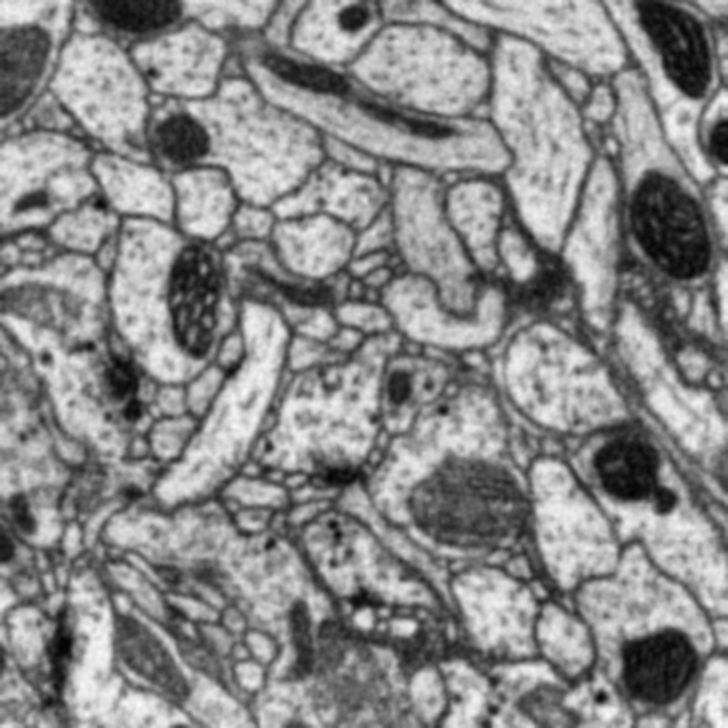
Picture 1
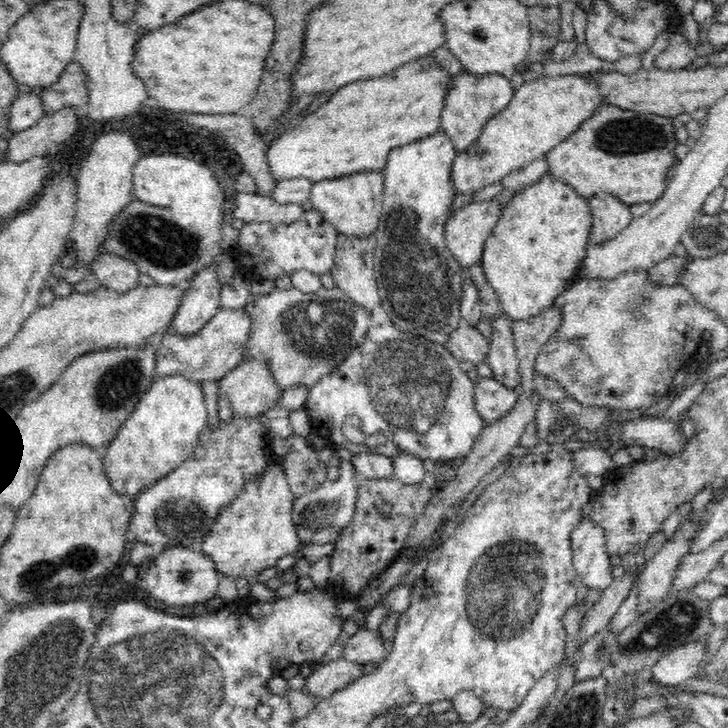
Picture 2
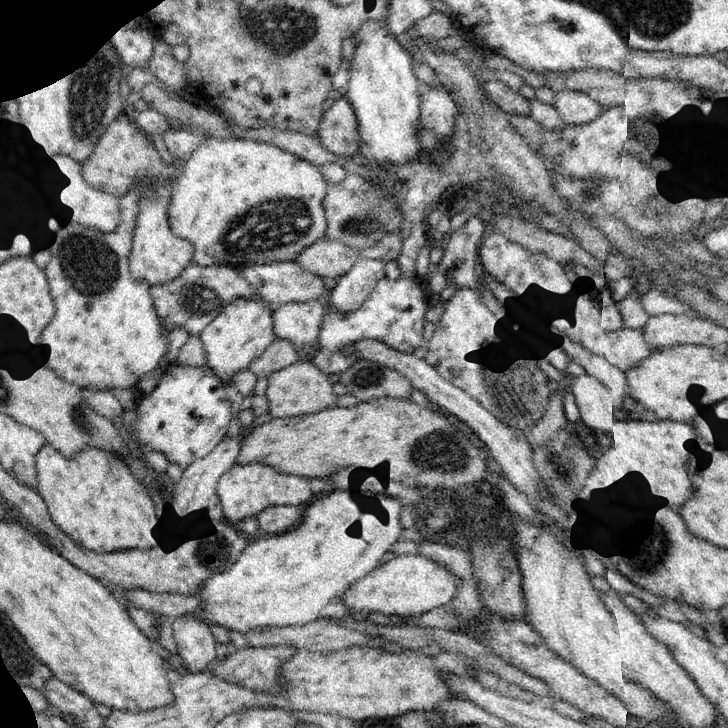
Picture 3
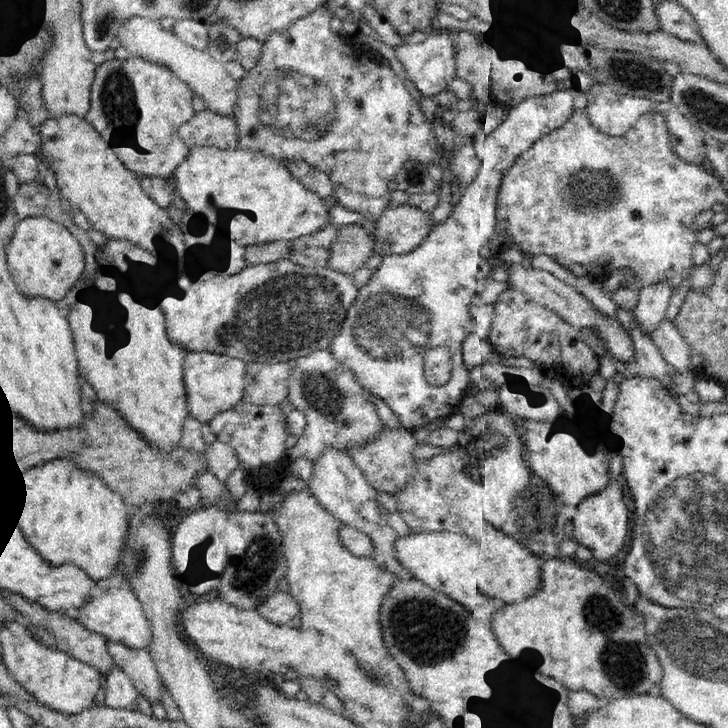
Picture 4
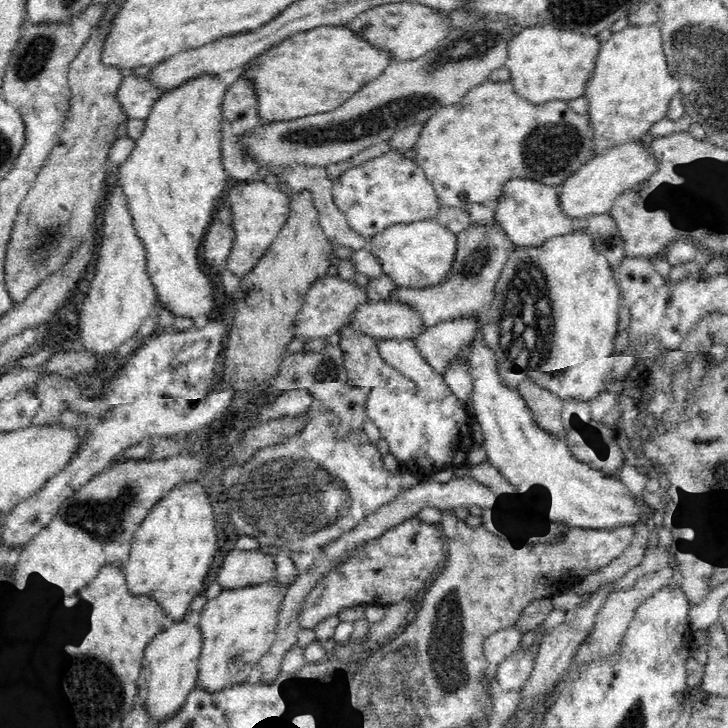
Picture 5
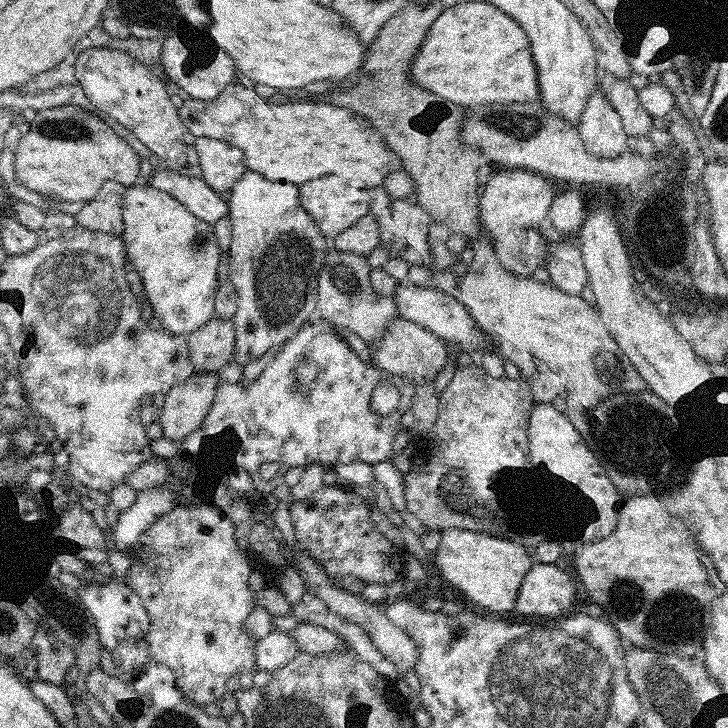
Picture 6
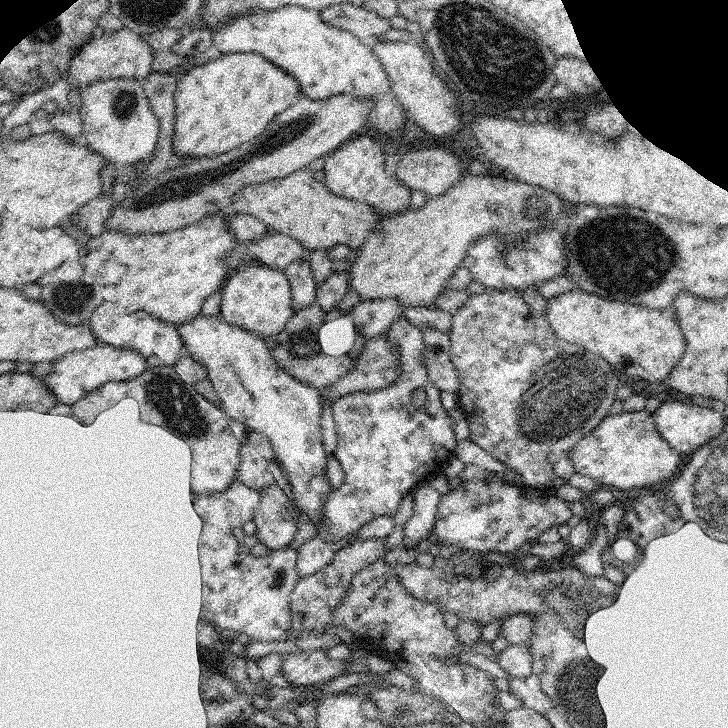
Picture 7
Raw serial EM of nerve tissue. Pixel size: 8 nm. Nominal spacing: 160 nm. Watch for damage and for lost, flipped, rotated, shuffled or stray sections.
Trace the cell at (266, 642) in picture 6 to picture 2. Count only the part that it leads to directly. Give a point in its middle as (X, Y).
(366, 646)

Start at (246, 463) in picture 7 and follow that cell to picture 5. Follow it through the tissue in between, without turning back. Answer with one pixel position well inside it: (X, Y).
(547, 407)

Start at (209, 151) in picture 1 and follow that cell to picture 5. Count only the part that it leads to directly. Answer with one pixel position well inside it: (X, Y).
(468, 151)

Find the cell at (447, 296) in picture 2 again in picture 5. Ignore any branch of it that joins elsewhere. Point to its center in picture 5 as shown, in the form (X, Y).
(550, 481)

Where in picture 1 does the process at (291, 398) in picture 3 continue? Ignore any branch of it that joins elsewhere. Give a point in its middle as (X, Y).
(411, 300)

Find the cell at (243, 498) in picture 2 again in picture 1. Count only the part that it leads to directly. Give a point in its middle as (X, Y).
(498, 613)

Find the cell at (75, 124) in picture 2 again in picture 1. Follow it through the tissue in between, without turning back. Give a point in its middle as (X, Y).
(576, 82)

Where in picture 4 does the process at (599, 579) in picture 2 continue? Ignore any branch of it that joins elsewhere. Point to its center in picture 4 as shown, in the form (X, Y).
(419, 299)

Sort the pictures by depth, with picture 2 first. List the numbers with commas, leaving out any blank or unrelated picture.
2, 4, 6, 7, 1, 5, 3

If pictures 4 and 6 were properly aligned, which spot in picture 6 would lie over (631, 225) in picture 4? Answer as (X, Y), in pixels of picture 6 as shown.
(231, 623)

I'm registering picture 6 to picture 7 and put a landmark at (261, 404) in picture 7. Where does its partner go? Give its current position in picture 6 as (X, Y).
(254, 282)

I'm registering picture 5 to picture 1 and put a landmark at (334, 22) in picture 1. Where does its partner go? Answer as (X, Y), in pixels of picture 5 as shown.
(379, 23)

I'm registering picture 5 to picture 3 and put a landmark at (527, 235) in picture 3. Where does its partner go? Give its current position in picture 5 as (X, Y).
(438, 579)

